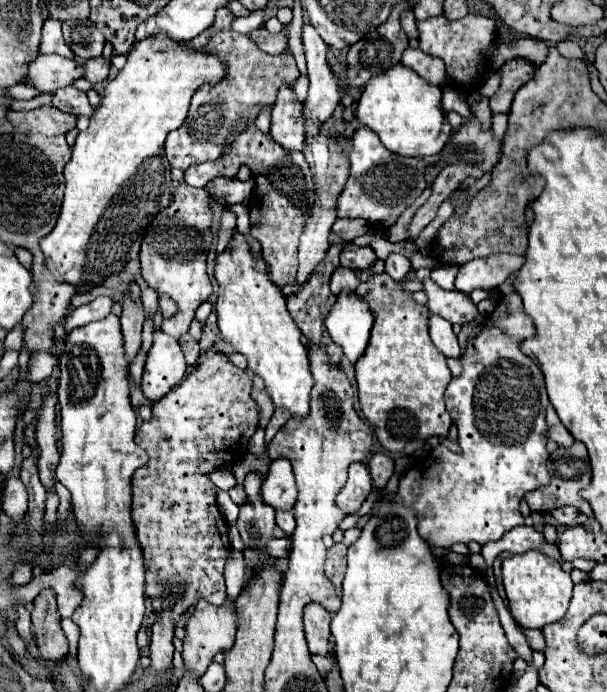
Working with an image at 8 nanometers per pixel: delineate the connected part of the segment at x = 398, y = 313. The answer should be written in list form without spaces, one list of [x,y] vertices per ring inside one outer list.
[[[386,272],[376,274],[368,282],[360,284],[356,294],[370,304],[370,310],[376,318],[366,354],[364,354],[364,358],[360,358],[360,362],[356,362],[356,382],[358,382],[362,414],[374,426],[378,442],[388,452],[396,454],[396,450],[400,452],[408,440],[416,440],[416,438],[426,440],[430,436],[446,438],[452,420],[444,408],[444,390],[446,390],[448,382],[452,380],[452,374],[448,370],[446,356],[430,340],[430,334],[428,334],[430,310],[428,310],[428,306],[416,304],[412,300],[412,292],[404,290],[400,284],[396,284],[392,278],[388,278]]]

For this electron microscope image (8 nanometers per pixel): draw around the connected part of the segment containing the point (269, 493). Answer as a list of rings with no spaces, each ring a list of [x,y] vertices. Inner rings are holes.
[[[278,458],[270,464],[270,472],[262,484],[262,498],[274,510],[290,510],[296,504],[296,482],[286,458]]]

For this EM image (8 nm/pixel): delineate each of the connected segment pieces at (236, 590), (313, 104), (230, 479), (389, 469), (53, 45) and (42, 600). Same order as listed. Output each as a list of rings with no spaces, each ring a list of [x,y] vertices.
[[[232,550],[230,558],[226,562],[226,588],[228,588],[228,598],[232,598],[232,602],[236,600],[236,596],[240,594],[242,586],[244,586],[244,560],[240,550]]]
[[[306,24],[302,30],[302,42],[306,50],[308,78],[310,78],[310,90],[308,90],[308,100],[304,104],[304,116],[308,120],[326,122],[342,100],[340,82],[326,62],[328,46],[322,42],[322,38],[316,34],[316,30],[310,24]]]
[[[216,470],[216,472],[212,472],[212,474],[210,474],[210,480],[212,480],[220,490],[226,490],[226,492],[236,486],[236,478],[234,478],[234,474],[228,472],[228,470]]]
[[[378,452],[378,454],[374,454],[374,456],[370,458],[368,470],[370,470],[370,476],[372,476],[374,486],[376,486],[376,488],[384,488],[386,482],[390,480],[390,476],[394,474],[394,462],[392,462],[386,454]]]
[[[56,18],[44,20],[42,28],[42,44],[40,44],[40,54],[60,54],[66,58],[74,58],[72,50],[66,46],[60,30],[62,22],[56,22]]]
[[[42,590],[34,598],[32,610],[32,632],[40,654],[52,664],[62,660],[68,652],[68,640],[60,626],[60,612],[56,606],[56,596],[52,590]]]

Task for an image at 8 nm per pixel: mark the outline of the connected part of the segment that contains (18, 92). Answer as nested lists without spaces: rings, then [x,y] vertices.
[[[18,84],[18,86],[10,88],[10,90],[12,90],[12,96],[14,96],[16,100],[32,100],[32,98],[36,98],[38,94],[42,94],[40,90],[36,90],[36,88],[28,86],[28,84]]]

